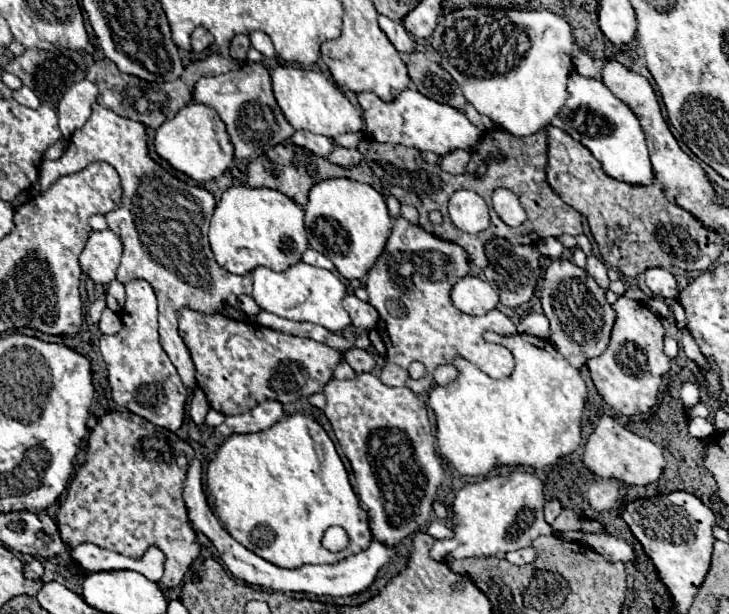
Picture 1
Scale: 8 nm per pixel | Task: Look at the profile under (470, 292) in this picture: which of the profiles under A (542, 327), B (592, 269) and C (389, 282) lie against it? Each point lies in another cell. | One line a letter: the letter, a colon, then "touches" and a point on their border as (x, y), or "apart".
A: apart
B: apart
C: touches (460, 309)

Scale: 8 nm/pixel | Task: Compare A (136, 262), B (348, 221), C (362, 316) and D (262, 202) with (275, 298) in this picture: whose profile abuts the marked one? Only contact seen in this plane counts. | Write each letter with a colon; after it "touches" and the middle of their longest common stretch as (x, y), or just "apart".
A: touches (252, 283)
B: touches (342, 278)
C: touches (346, 310)
D: touches (273, 269)

